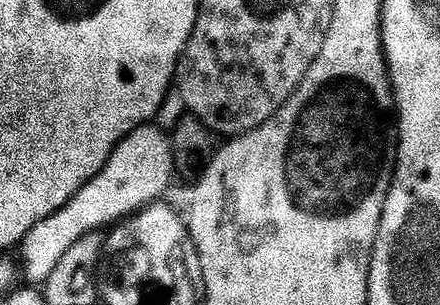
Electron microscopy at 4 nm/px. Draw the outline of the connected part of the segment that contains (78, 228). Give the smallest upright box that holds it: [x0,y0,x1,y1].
[21,124,173,284]

